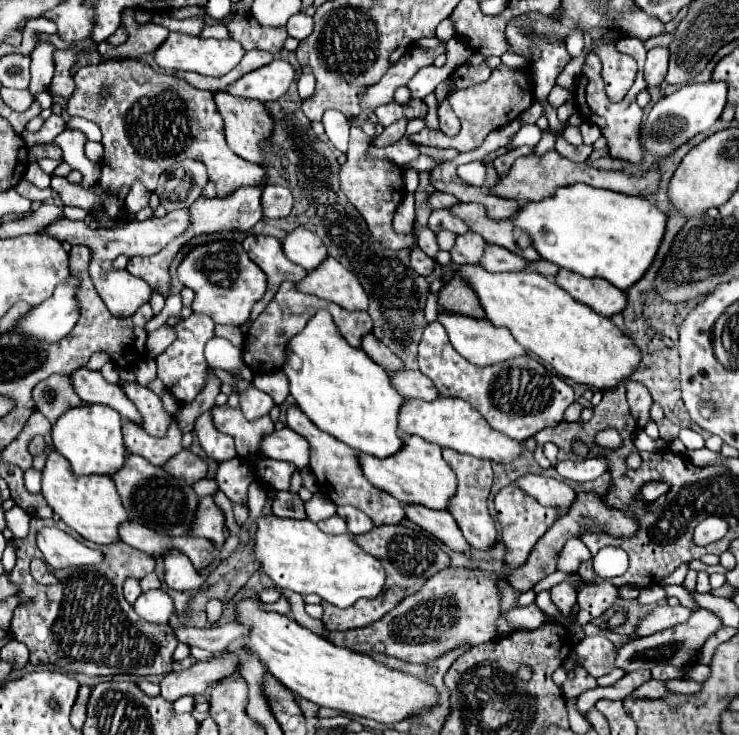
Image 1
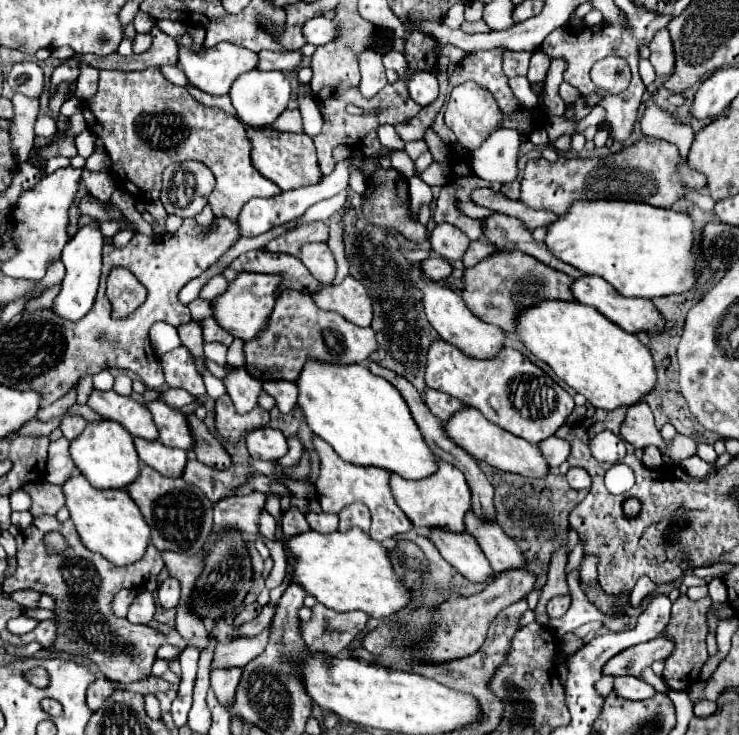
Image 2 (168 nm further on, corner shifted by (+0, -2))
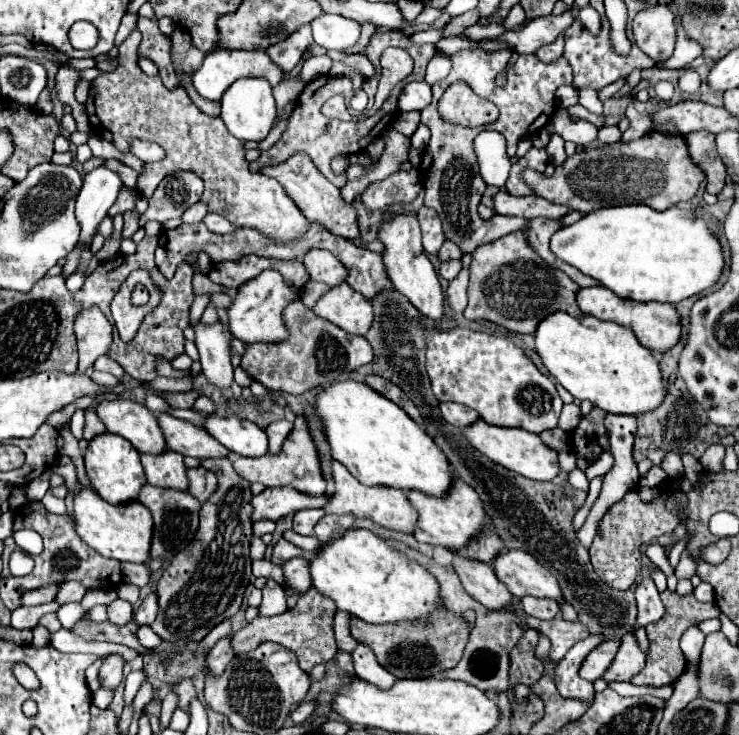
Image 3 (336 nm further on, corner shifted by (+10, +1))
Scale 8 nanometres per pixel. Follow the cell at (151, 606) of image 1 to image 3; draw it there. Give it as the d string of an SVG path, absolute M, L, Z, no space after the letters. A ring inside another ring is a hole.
M122 598L114 600L108 606L108 616L110 616L110 622L114 624L128 624L132 620L132 614L134 614L134 606Z

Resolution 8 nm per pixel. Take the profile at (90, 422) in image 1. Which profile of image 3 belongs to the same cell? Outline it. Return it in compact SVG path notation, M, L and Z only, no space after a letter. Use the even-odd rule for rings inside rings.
M104 432L98 434L88 442L86 454L84 454L84 466L86 476L90 480L90 486L110 504L124 504L136 500L142 484L146 482L144 470L140 466L140 452L122 436Z

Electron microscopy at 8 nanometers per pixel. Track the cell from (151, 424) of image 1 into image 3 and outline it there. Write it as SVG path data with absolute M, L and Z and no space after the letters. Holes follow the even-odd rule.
M166 412L156 414L156 418L170 450L180 452L182 456L194 456L194 458L230 456L228 448L224 448L218 440L214 440L208 432L196 428L194 424L174 418Z

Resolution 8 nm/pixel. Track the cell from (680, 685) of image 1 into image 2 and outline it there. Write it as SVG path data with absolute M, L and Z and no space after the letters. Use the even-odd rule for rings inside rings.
M698 701L694 705L694 715L696 717L710 717L710 715L716 713L716 709L718 709L718 705L712 703L712 701Z

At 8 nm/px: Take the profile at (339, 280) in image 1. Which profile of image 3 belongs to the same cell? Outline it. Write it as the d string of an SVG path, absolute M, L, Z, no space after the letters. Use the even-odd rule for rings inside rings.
M346 282L330 288L316 304L314 314L334 322L350 334L364 336L368 326L372 324L372 306L370 302L356 290L352 290Z

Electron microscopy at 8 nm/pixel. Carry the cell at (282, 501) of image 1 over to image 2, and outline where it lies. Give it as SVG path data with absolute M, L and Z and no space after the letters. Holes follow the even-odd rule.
M288 509L288 513L284 513L282 517L282 531L286 537L294 537L298 533L308 531L310 527L306 525L306 517L298 511L298 509Z

